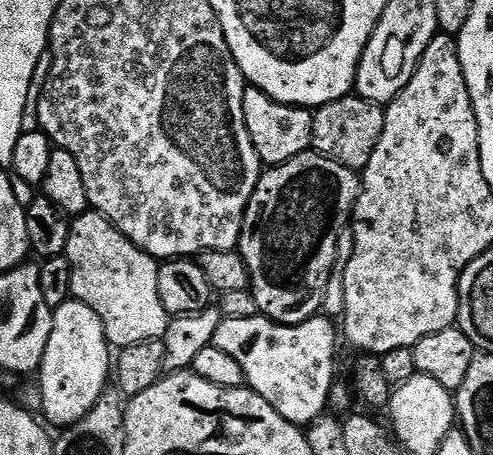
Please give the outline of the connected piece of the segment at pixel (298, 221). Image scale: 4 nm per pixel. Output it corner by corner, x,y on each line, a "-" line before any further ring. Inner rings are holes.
307,152
279,166
271,166
259,178
252,200
246,205
236,249
248,268
249,292
256,300
261,317
295,326
304,324
321,311
328,280
339,265
338,241
351,225
354,205
361,191
362,179
355,171
317,152

